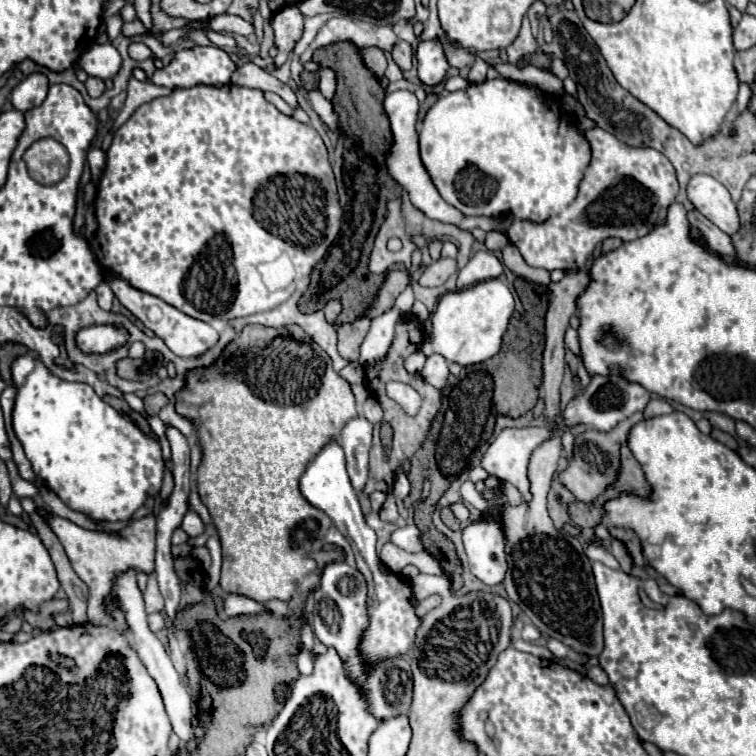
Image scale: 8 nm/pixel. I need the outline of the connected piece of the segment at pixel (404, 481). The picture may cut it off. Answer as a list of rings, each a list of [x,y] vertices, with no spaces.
[[[399,472],[395,476],[393,485],[393,494],[397,499],[403,500],[408,496],[411,490],[410,482],[403,472]]]

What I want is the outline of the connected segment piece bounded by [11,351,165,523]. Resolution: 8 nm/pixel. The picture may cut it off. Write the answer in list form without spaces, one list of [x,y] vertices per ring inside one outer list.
[[[27,351],[13,359],[11,381],[17,391],[13,405],[13,431],[23,445],[37,479],[57,493],[69,509],[85,513],[95,521],[127,521],[149,497],[159,493],[165,475],[161,445],[147,437],[129,415],[115,411],[89,385],[69,383],[55,377],[35,351]]]

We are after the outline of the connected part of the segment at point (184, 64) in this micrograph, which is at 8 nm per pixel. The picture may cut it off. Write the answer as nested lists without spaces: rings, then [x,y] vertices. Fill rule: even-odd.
[[[193,47],[175,53],[173,61],[155,71],[151,81],[169,89],[195,85],[227,85],[237,65],[219,47]]]

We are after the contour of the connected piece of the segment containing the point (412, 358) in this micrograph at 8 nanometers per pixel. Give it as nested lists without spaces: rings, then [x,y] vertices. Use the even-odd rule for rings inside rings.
[[[415,351],[413,355],[409,355],[407,359],[405,359],[405,367],[407,367],[407,371],[411,371],[411,373],[419,373],[421,371],[421,367],[423,367],[423,363],[425,363],[425,355],[421,353],[421,351]]]

